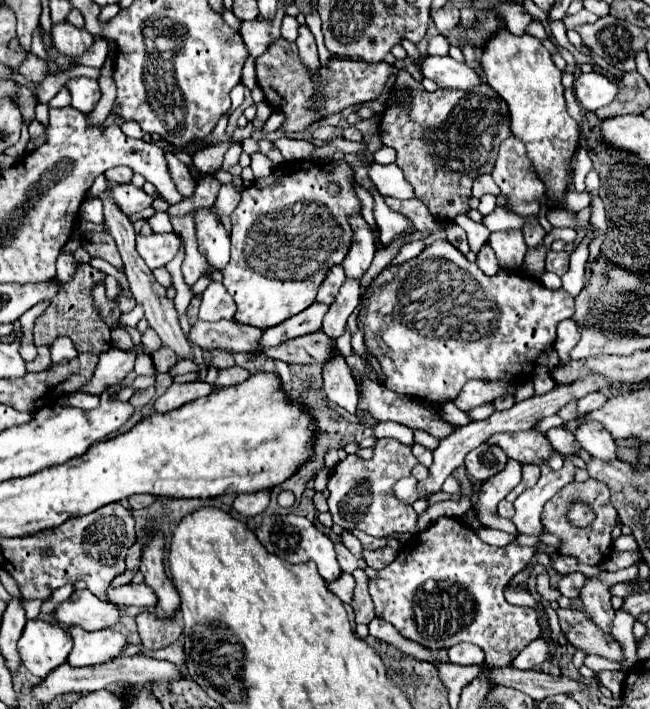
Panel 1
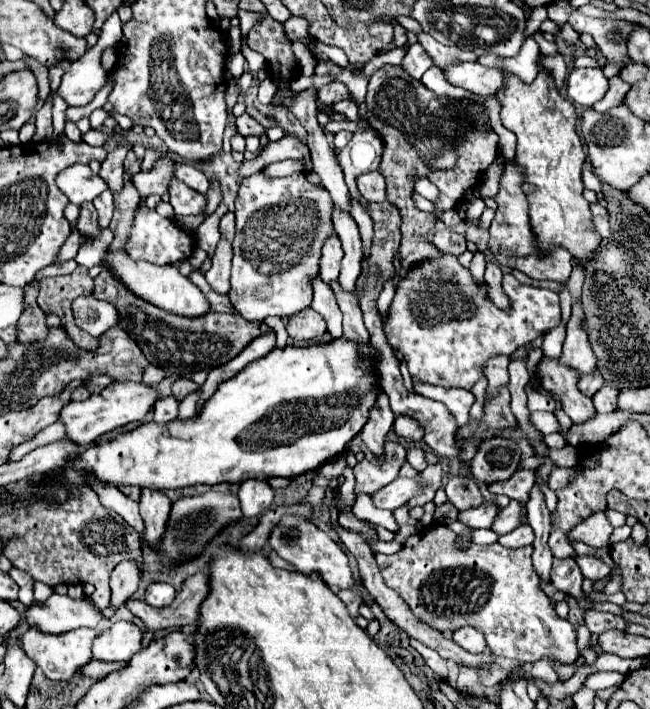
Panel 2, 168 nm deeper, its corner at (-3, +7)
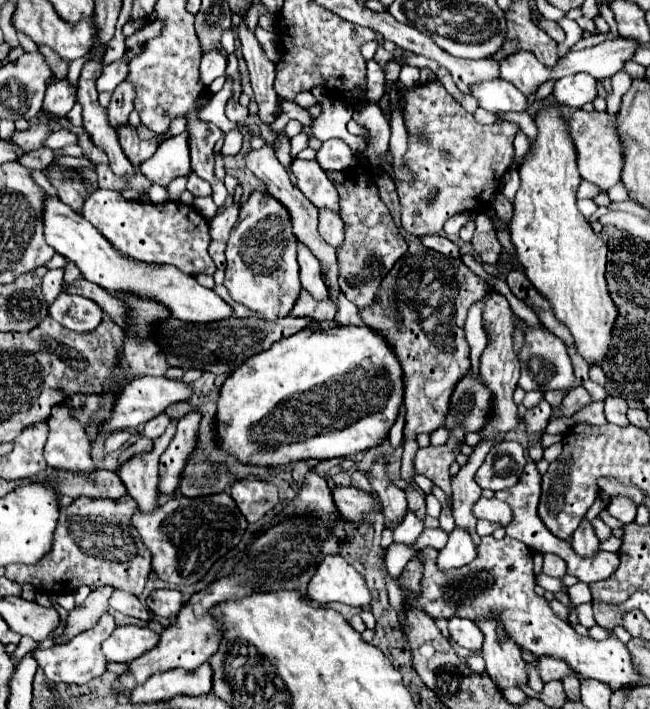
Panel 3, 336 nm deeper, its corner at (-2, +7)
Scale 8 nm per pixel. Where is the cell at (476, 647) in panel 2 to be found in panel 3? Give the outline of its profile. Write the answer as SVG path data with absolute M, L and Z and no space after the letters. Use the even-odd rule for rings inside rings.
M454 617L454 619L448 621L448 629L450 629L450 637L460 647L466 647L472 653L480 653L482 643L484 643L484 635L480 633L480 629L478 629L478 625L474 621Z

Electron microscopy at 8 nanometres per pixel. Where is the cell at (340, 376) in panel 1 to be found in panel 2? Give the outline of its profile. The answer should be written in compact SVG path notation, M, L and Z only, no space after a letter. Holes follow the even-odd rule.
M321 275L313 277L311 287L313 287L313 303L311 303L311 307L317 313L321 313L321 317L325 317L327 333L333 339L339 339L341 337L341 311L337 307L337 301L335 301L335 295L333 295L331 287L321 279Z

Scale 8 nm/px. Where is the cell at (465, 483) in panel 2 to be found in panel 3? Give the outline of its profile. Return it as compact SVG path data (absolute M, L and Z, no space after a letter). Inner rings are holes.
M480 497L480 501L476 501L476 505L472 507L472 511L476 513L478 519L488 519L488 521L496 521L502 525L508 525L512 519L512 511L504 501L498 499L486 499Z

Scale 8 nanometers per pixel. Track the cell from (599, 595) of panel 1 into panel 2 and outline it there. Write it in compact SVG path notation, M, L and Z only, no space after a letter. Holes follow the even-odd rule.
M577 555L575 561L577 561L581 573L585 577L589 577L591 581L597 581L597 577L607 577L611 571L611 567L595 555Z

